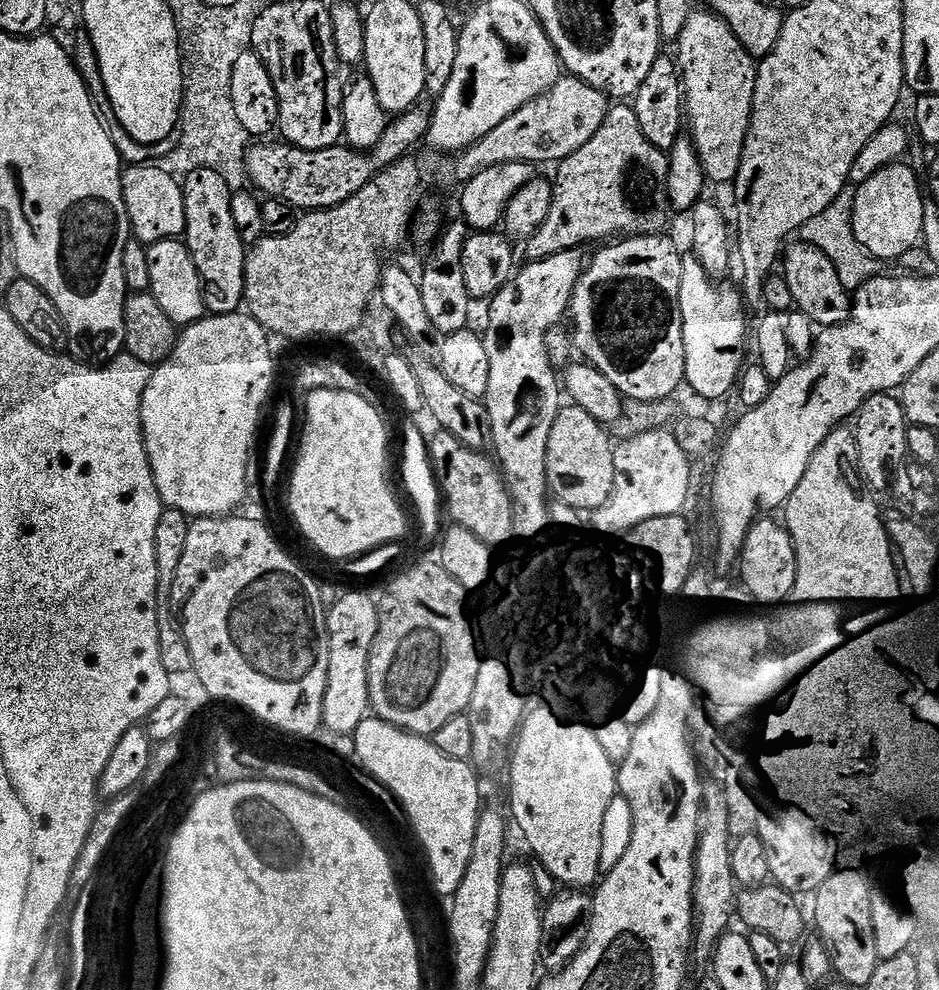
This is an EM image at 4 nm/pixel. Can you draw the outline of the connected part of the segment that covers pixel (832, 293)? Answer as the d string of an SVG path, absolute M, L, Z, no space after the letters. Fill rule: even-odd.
M789 243L782 252L782 275L786 278L786 286L790 286L793 305L821 329L846 322L852 313L853 297L849 289L844 288L843 278L838 274L835 263L813 244L795 243Z

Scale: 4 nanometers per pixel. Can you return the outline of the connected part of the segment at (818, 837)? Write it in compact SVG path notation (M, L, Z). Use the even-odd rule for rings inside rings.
M780 808L777 812L767 812L759 817L754 834L766 852L766 866L771 883L789 894L815 893L822 882L826 882L826 878L837 871L837 841L825 831L821 821L811 811L808 813L799 812L796 808Z

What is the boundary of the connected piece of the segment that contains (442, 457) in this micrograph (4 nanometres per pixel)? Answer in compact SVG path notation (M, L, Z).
M443 430L435 433L437 436L427 441L428 457L431 460L432 469L436 475L436 482L442 493L442 504L452 515L451 523L458 528L470 530L470 534L474 534L474 538L478 538L487 548L499 550L500 547L511 545L514 537L514 514L512 513L512 499L508 496L508 485L505 483L503 475L495 463L491 459L487 460L484 452L475 452L470 446L466 446L462 442L458 442L458 438L454 438L454 434Z

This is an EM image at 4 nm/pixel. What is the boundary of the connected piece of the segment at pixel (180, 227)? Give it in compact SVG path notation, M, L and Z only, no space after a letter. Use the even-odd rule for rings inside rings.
M151 163L133 164L122 172L122 194L132 236L147 246L160 240L183 237L186 226L186 202L181 181Z

